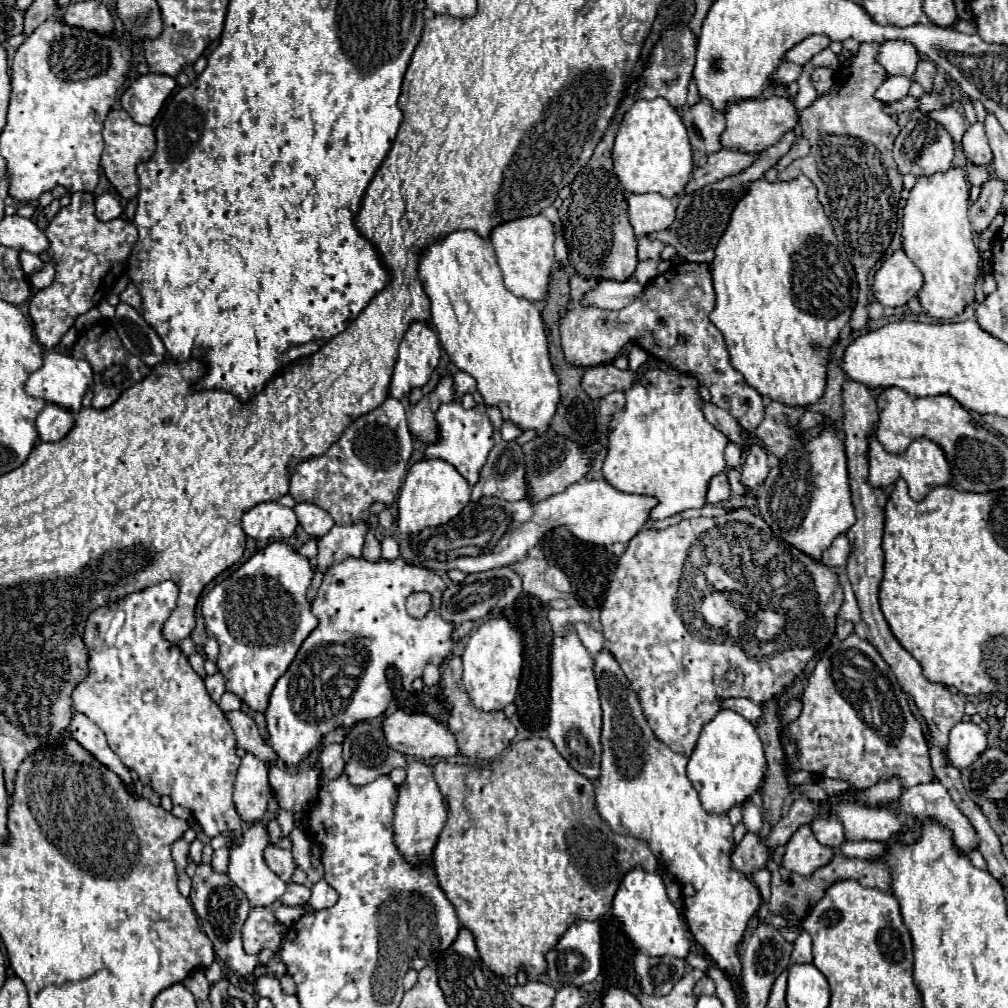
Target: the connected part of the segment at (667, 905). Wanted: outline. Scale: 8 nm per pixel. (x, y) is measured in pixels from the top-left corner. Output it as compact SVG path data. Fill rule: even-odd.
M632 869L622 879L614 903L612 913L620 921L624 933L632 941L632 945L650 957L678 957L684 959L690 951L690 933L680 911L670 903L664 881L660 875L650 875L644 869Z

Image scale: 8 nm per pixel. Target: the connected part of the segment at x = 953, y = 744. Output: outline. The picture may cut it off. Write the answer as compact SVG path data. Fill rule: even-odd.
M956 723L950 731L946 755L958 769L972 765L988 747L986 733L976 723Z

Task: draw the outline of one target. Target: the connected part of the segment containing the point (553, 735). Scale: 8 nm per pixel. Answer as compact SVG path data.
M568 625L564 637L552 639L548 737L560 755L588 779L596 779L600 773L600 727L602 709L594 677L594 657L578 639L574 627Z

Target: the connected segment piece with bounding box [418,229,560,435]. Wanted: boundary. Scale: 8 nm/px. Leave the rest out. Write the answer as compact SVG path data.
M454 231L448 237L428 245L428 249L420 253L418 261L418 277L432 303L432 325L450 359L458 369L476 379L484 401L488 405L496 403L506 421L514 421L524 431L536 429L540 435L546 433L560 401L560 389L548 357L544 321L532 301L516 297L504 287L490 241L480 237L476 231Z

